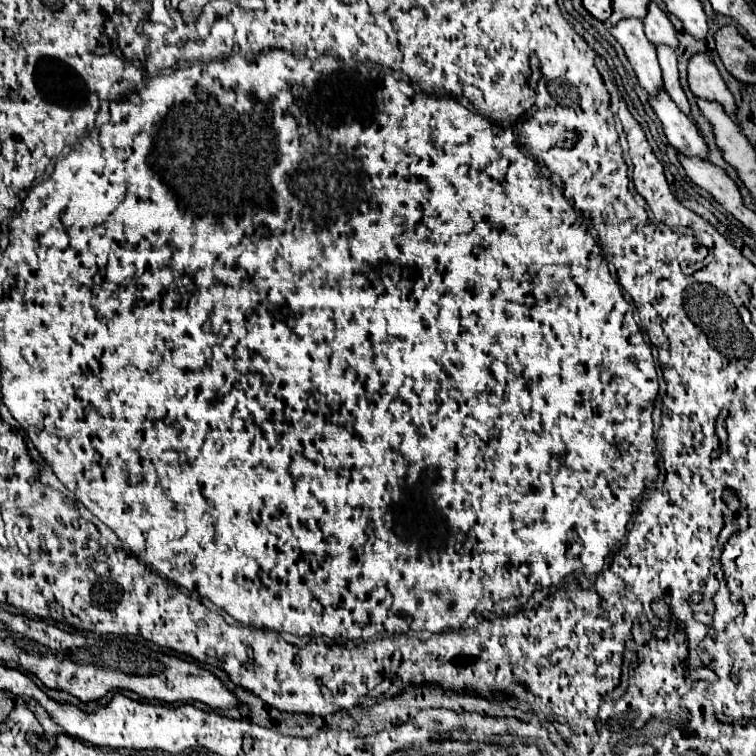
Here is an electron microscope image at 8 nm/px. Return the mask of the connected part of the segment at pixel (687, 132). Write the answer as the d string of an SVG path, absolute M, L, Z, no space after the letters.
M659 89L657 95L649 95L649 105L653 107L655 115L663 123L663 131L667 141L681 153L685 155L697 155L701 159L707 159L707 145L697 131L695 123L669 101L669 95Z

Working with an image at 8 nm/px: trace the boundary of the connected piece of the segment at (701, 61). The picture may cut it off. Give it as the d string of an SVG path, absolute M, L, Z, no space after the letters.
M697 53L689 59L687 81L693 95L721 103L725 107L725 113L735 119L735 109L737 109L735 99L709 55Z

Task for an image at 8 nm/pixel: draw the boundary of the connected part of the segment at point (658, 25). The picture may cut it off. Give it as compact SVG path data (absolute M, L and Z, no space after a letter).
M649 1L649 13L645 15L643 21L645 27L645 35L653 45L665 43L673 49L677 49L677 37L675 37L675 29L667 17L665 11L659 9L659 5L655 1Z

